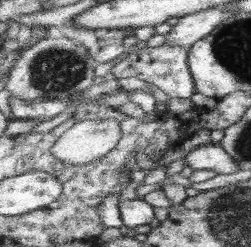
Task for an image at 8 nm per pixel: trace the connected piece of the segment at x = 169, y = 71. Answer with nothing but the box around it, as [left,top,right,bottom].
[110,43,197,99]

